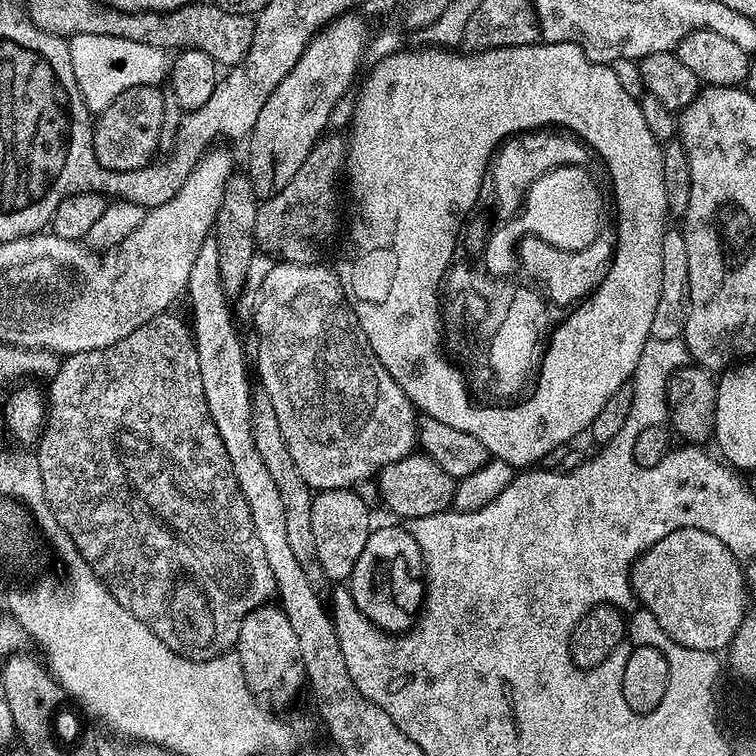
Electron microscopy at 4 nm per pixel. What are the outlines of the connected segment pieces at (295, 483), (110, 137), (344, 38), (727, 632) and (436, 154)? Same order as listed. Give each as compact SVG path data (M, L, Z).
M263 390L253 391L252 394L252 429L254 444L262 454L262 462L266 462L266 470L270 470L270 478L274 478L274 486L278 486L278 494L282 494L282 506L286 510L286 528L288 541L298 554L315 553L313 531L313 515L311 514L313 489L298 474L298 466L294 466L294 457L290 454L290 446L282 434L282 426L278 422L278 414L274 410L274 402Z
M143 84L118 94L104 112L99 113L92 130L94 154L103 168L112 172L138 170L157 159L162 134L163 118L166 113L164 96L154 84Z
M345 14L340 19L332 21L328 27L321 28L306 46L302 58L298 58L294 70L290 70L290 74L286 74L286 78L278 82L274 94L266 98L266 106L262 106L258 122L254 122L254 130L250 137L252 145L248 148L247 171L257 199L265 200L274 195L294 178L294 174L298 174L298 169L302 167L302 162L306 162L312 147L325 135L329 127L330 112L334 110L338 100L350 92L351 84L357 83L356 71L359 70L360 63L365 63L365 49L369 45L370 34L367 24L369 21L363 15L362 17L356 15L360 14Z
M701 528L674 530L674 534L666 534L666 538L654 542L654 546L650 550L646 550L642 553L639 560L632 565L632 588L636 591L637 601L639 601L643 607L649 608L658 618L658 622L662 622L662 630L666 630L666 634L670 634L672 640L678 641L682 646L690 646L694 650L702 650L703 652L719 653L721 651L720 648L727 649L729 645L731 645L732 639L738 634L744 617L747 616L750 611L750 605L748 605L750 593L744 578L744 568L742 567L741 561L718 537Z
M557 39L555 41L556 44L535 44L535 42L529 42L526 44L505 44L498 48L486 48L483 50L473 51L472 56L447 56L444 52L428 52L423 56L420 52L406 52L406 50L399 50L393 53L392 56L385 58L381 62L377 63L375 67L372 68L373 72L369 74L368 81L365 82L364 85L361 83L358 88L358 97L356 99L356 112L353 114L353 118L350 125L350 132L353 132L353 136L350 136L350 143L348 145L348 151L346 153L346 167L356 175L355 180L355 190L357 194L357 221L356 221L356 229L353 231L353 241L354 247L352 249L352 253L349 254L348 265L346 266L346 276L342 279L342 283L347 289L349 293L353 297L357 296L360 300L365 300L366 303L372 304L372 328L370 324L370 339L372 341L373 348L376 349L377 353L382 357L384 364L388 367L388 372L398 383L402 386L402 390L405 392L407 396L412 399L412 403L416 405L417 409L424 416L433 416L434 418L438 418L438 422L447 422L448 420L448 386L456 386L456 376L448 376L448 367L444 364L444 359L442 356L444 355L442 350L438 350L438 341L437 341L437 317L436 317L436 280L440 280L440 268L444 268L444 260L448 260L448 252L452 252L452 235L456 232L456 223L460 221L460 216L465 216L465 213L468 212L468 204L472 204L472 196L476 196L476 193L480 192L482 194L490 194L490 196L478 196L476 200L490 200L490 206L476 206L478 210L482 210L484 214L498 214L498 212L504 212L504 214L508 214L510 210L518 210L518 212L522 212L524 208L526 208L526 202L528 202L528 194L530 194L530 190L532 190L532 186L534 184L538 184L538 182L542 182L542 176L540 176L540 170L546 170L546 168L564 168L568 162L578 162L578 160L582 160L594 146L602 152L602 156L612 164L610 168L608 168L608 178L610 180L614 180L614 184L610 184L610 186L600 186L600 198L602 198L602 202L604 202L604 206L608 206L608 216L606 216L606 222L604 222L604 228L606 226L610 226L612 222L616 222L610 230L604 230L604 238L598 242L598 250L606 250L606 248L610 248L610 252L608 252L608 256L606 256L606 260L602 262L602 266L594 272L594 278L592 278L592 282L588 284L588 288L582 292L582 288L584 288L584 282L576 282L574 280L574 262L572 262L572 278L568 280L568 282L564 282L562 284L562 288L568 292L568 294L556 294L556 290L554 288L550 288L550 284L546 282L546 270L552 270L552 268L546 268L544 266L544 278L540 276L540 274L534 274L534 272L518 272L518 274L500 274L500 272L492 272L492 268L486 268L484 264L482 264L482 272L488 276L488 278L494 278L494 282L490 284L492 286L492 290L520 290L522 288L522 292L516 296L516 300L514 300L514 304L512 304L512 310L510 310L510 314L508 314L508 318L506 318L506 324L504 324L504 328L498 324L498 322L494 322L494 318L488 322L488 324L474 324L474 328L478 328L478 330L472 330L472 332L492 332L492 330L498 330L500 332L500 336L498 336L498 340L504 340L504 346L460 346L460 372L492 372L492 370L496 370L496 372L510 372L510 348L512 348L512 352L516 354L514 358L526 358L526 408L520 407L520 412L510 412L514 418L516 418L516 434L510 438L510 455L506 457L507 461L515 466L536 466L539 465L540 458L546 454L549 454L552 447L562 446L563 444L571 445L576 435L579 432L587 433L589 429L592 427L592 423L598 416L598 412L601 410L602 406L605 405L607 401L609 401L610 396L614 394L616 390L618 390L622 385L629 383L632 379L632 375L635 373L635 366L638 364L638 358L641 357L642 348L646 345L646 342L649 337L653 335L654 329L652 323L654 322L654 310L658 310L658 298L662 294L662 238L664 237L664 233L666 231L666 223L664 224L664 219L669 219L670 213L668 210L668 203L666 202L666 178L662 174L662 158L664 157L664 149L662 147L661 141L656 139L655 134L650 130L650 126L646 126L646 118L642 114L642 110L640 109L640 101L637 99L635 95L631 91L622 88L622 82L618 78L618 74L616 73L615 67L609 66L607 63L591 60L589 58L587 52L584 51L581 45L571 41L571 40L561 40Z

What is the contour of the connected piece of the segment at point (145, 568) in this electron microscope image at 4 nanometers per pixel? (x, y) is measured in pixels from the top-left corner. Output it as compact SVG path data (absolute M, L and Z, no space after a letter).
M172 315L150 318L150 322L138 326L134 334L126 334L126 338L122 338L122 342L114 342L114 346L63 357L55 376L51 377L52 390L50 388L46 394L46 423L38 441L40 452L35 453L35 458L44 483L44 499L54 518L62 530L66 530L92 573L111 590L112 597L126 606L134 618L150 626L150 630L154 630L170 650L191 660L212 660L215 656L231 653L237 647L243 620L256 608L269 603L278 591L276 575L272 573L272 564L256 533L250 506L236 481L218 426L214 426L212 421L204 389L198 383L200 366L192 329L185 321L183 324Z

